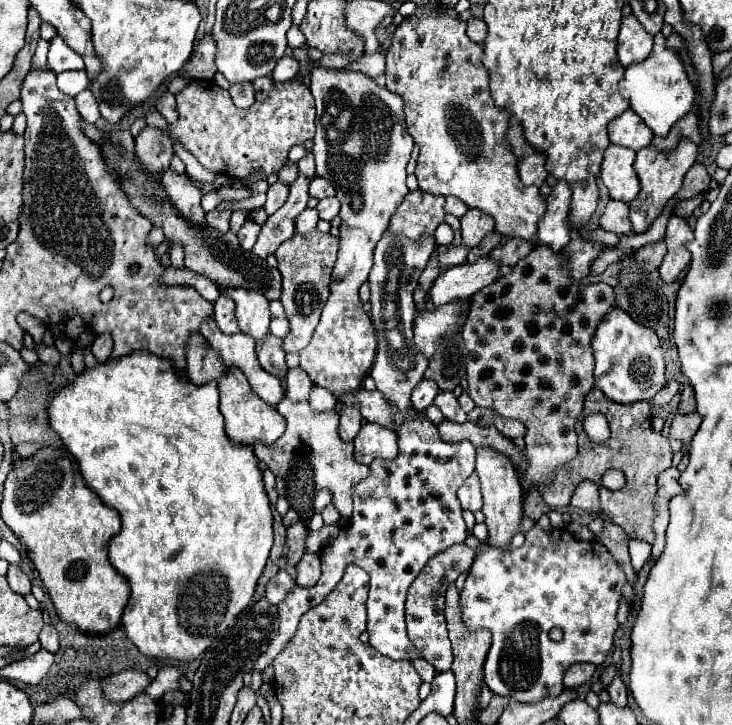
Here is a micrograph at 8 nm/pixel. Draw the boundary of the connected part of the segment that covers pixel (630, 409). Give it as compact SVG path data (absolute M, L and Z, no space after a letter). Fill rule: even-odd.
M594 388L586 396L584 410L580 414L580 420L576 422L576 434L578 434L578 442L580 442L578 454L576 454L576 458L572 458L570 462L566 462L564 466L560 466L556 470L550 484L536 484L536 490L540 492L542 500L552 508L568 506L576 486L582 480L592 480L592 482L600 484L606 470L610 470L610 468L622 470L626 474L626 486L622 490L612 492L612 490L606 490L600 486L602 510L614 524L618 524L626 532L628 538L638 538L648 544L654 544L652 524L656 518L656 508L654 508L656 490L658 490L656 484L658 484L660 472L664 472L666 468L672 466L672 448L668 444L668 438L664 438L660 432L652 430L652 416L654 414L652 414L650 402L632 402L628 406L616 404L616 402L604 398L604 394L600 394L600 390ZM592 412L602 412L610 420L612 436L606 444L594 444L582 430L582 418Z

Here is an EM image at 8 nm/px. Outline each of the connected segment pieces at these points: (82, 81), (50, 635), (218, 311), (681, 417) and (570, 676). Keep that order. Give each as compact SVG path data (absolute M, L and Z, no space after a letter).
M78 70L78 72L60 72L56 76L56 84L58 84L58 88L64 94L78 96L82 90L88 88L88 78L86 78L84 70Z
M46 624L46 626L42 628L40 644L42 644L44 650L48 650L48 652L52 652L52 654L58 650L58 646L60 646L60 638L58 638L58 632L56 632L56 628L54 628L52 624Z
M220 294L220 298L214 302L214 318L216 318L216 322L224 334L240 332L234 308L236 308L236 304L232 302L232 298L228 298L224 294Z
M698 412L676 414L670 424L670 436L678 438L682 442L690 442L698 428L700 428L700 414Z
M572 664L566 670L566 674L564 674L564 686L568 690L576 690L582 684L590 682L590 678L594 676L594 672L596 672L596 666L594 664Z

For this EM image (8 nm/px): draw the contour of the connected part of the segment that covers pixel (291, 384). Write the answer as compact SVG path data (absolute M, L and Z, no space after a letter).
M294 368L286 376L286 396L290 400L308 400L312 386L314 384L310 382L308 374L302 368Z

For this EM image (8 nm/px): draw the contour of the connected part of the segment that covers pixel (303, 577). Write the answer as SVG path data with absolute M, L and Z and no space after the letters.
M304 554L302 560L296 564L296 584L298 586L314 586L320 578L320 556L318 554Z

